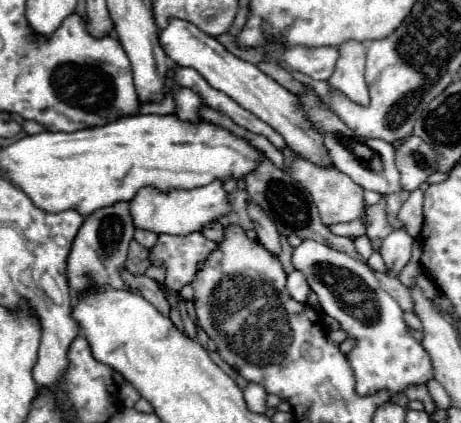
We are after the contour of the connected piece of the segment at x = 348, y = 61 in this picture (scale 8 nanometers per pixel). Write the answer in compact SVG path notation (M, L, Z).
M344 41L338 47L338 61L328 85L348 95L354 103L368 105L368 89L364 83L364 55L366 49L360 41Z

